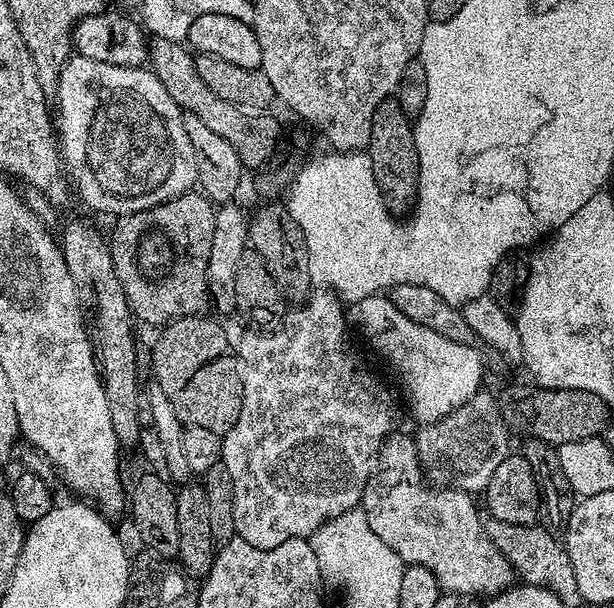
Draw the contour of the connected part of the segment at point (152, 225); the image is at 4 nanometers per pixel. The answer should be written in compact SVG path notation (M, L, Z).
M193 189L157 207L122 215L115 220L116 228L110 234L114 269L118 273L122 293L126 293L126 301L139 322L141 319L142 322L153 323L156 329L160 329L176 319L197 314L201 310L200 306L209 302L208 262L210 241L214 237L215 216L212 200Z

